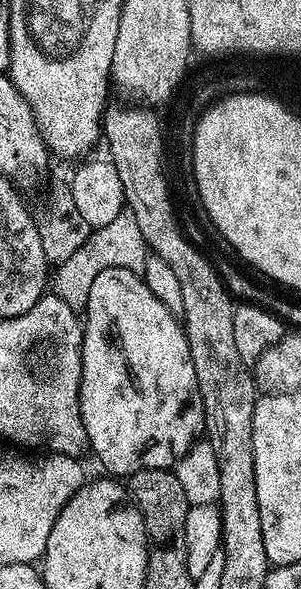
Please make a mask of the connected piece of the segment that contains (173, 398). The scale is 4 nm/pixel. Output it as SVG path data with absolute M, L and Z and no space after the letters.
M120 267L101 269L101 273L97 273L97 277L93 277L93 285L89 285L87 306L81 322L83 324L83 344L81 345L79 400L81 401L81 421L85 425L90 454L93 453L99 458L100 465L107 470L104 472L115 477L130 477L133 473L145 469L174 468L179 460L185 457L187 451L201 439L205 431L205 409L197 385L197 369L193 369L193 357L189 353L189 341L187 334L183 331L182 322L167 306L161 301L157 301L157 297L153 297L153 292L149 290L149 285L145 285L140 272Z

